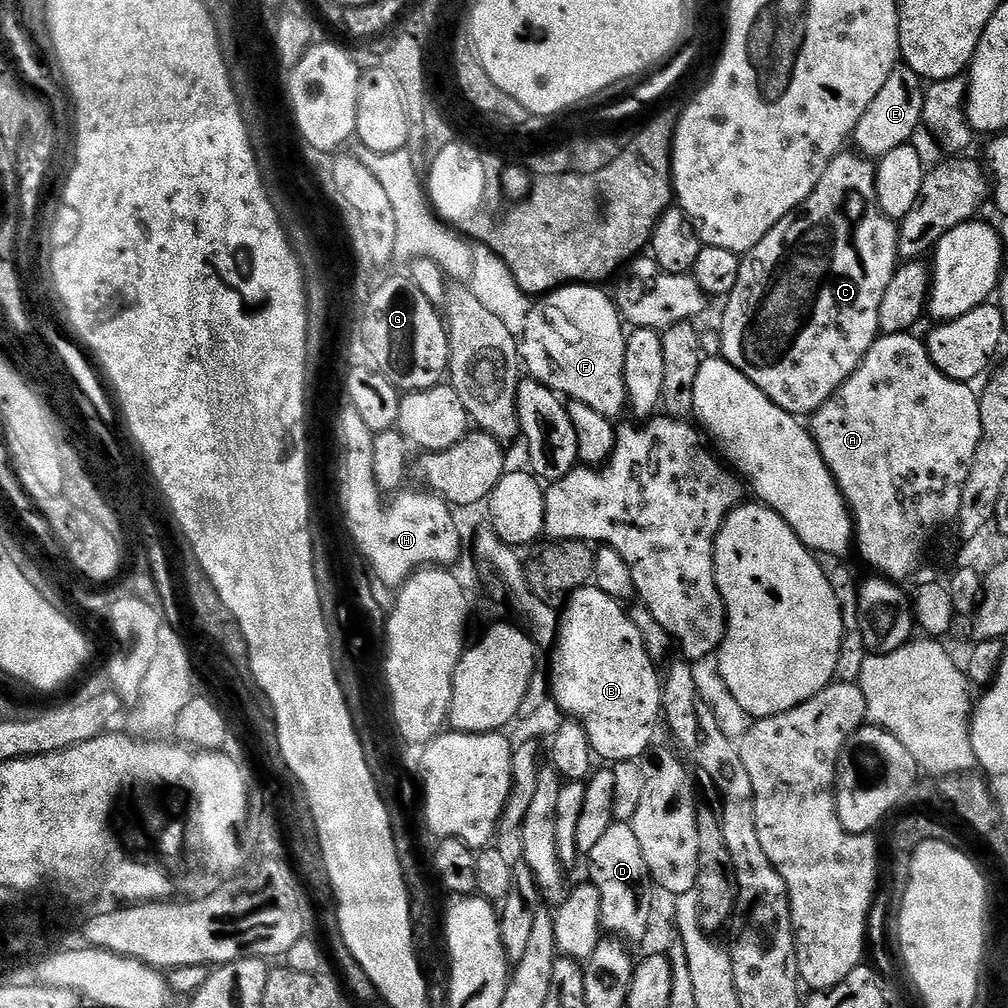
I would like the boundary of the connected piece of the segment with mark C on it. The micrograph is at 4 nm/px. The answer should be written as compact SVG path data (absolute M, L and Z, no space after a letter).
M841 151L840 155L835 156L830 162L830 166L826 166L826 174L822 174L818 186L814 186L807 202L786 214L786 218L782 218L782 222L778 222L778 226L774 226L774 230L770 230L770 234L766 234L766 238L762 238L762 242L758 242L758 246L754 246L741 259L738 282L726 298L725 304L728 305L725 306L724 317L720 320L720 348L724 351L721 352L723 359L731 362L742 374L746 374L746 378L750 378L750 382L754 382L754 386L758 386L762 394L766 394L778 406L782 406L782 410L786 410L791 416L811 417L848 381L850 374L858 370L862 358L866 358L870 346L874 346L877 336L881 335L878 310L882 310L886 286L890 286L890 278L894 278L898 267L897 229L897 221L884 215L876 197L876 164L869 157L859 155L855 151Z

